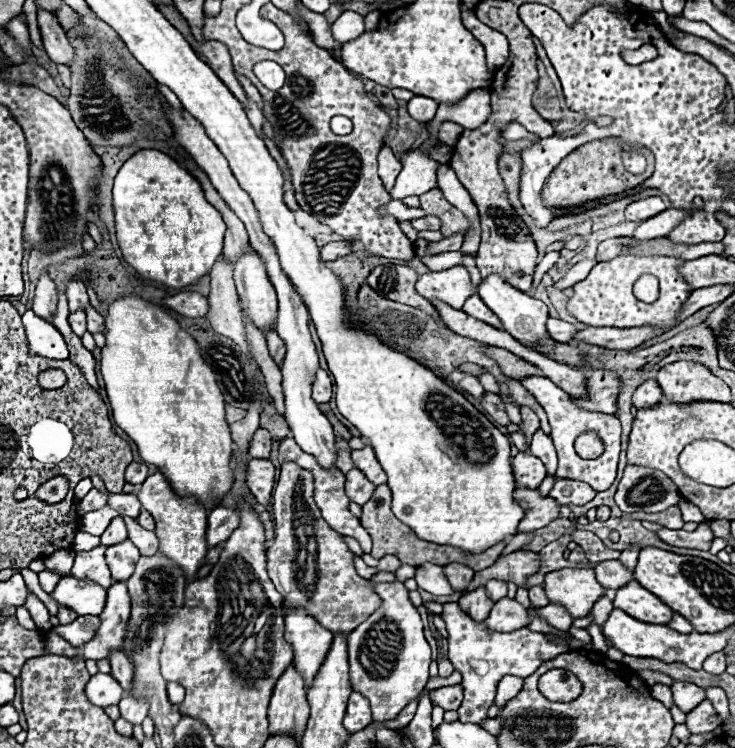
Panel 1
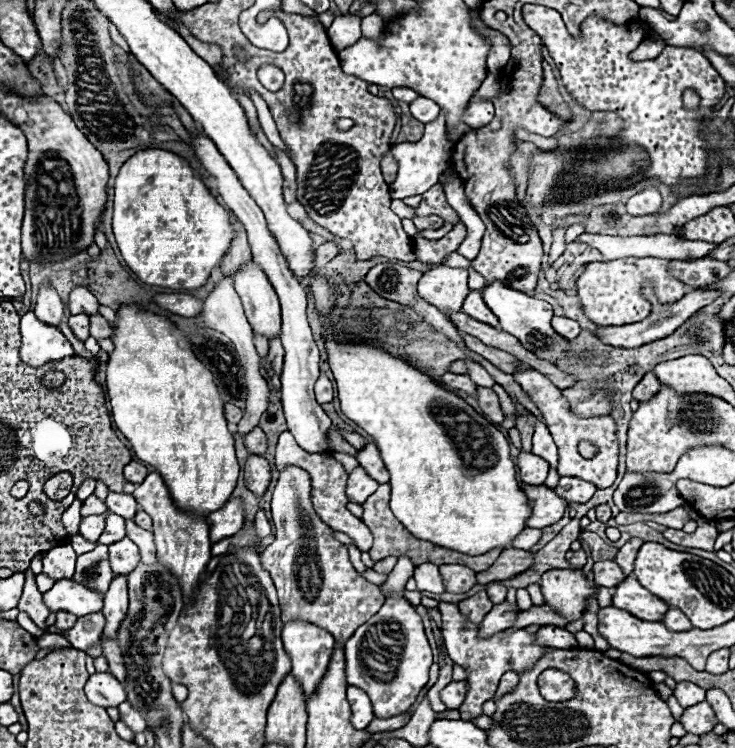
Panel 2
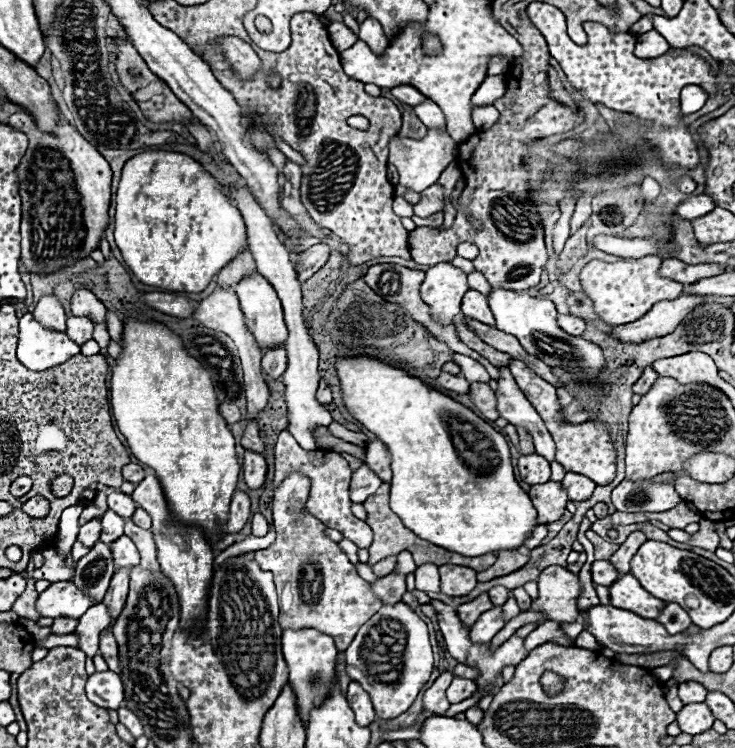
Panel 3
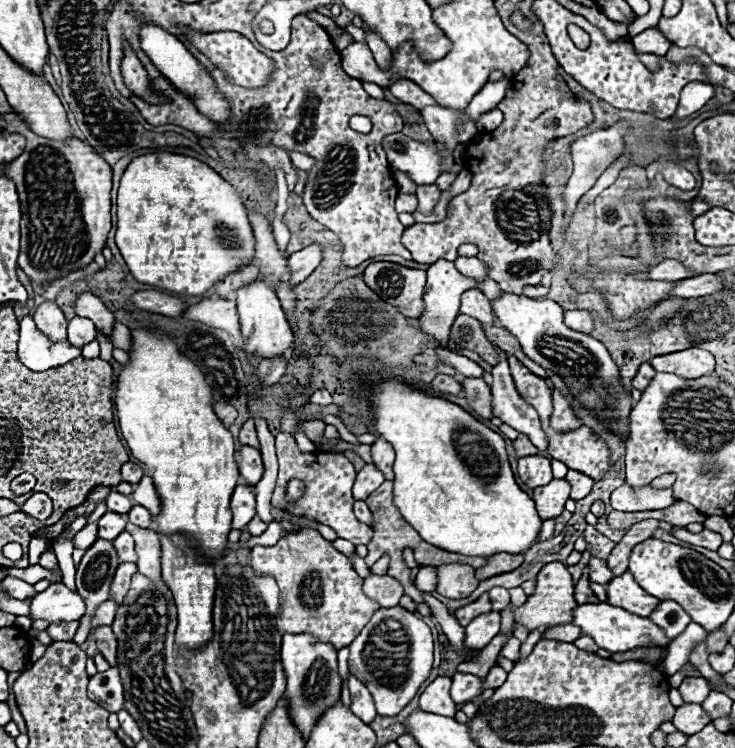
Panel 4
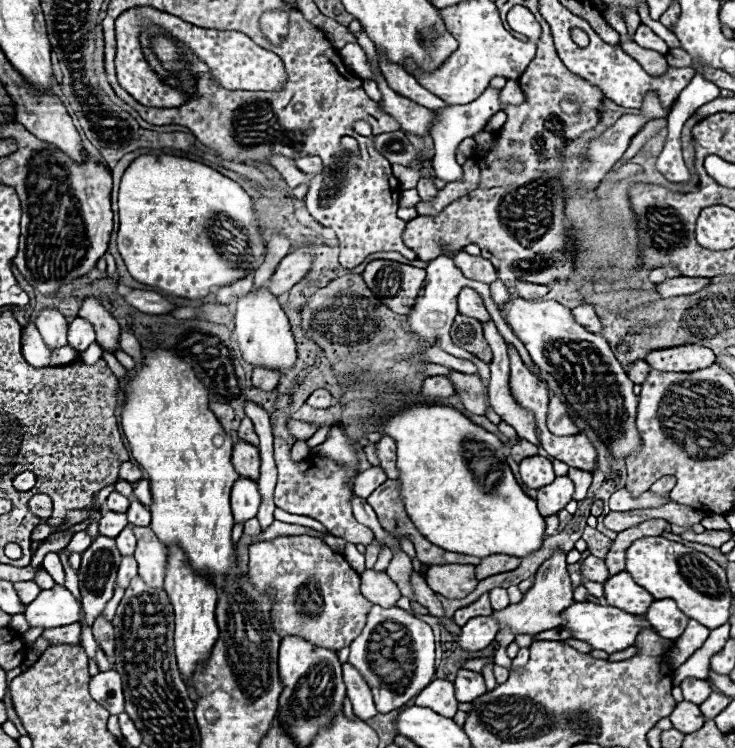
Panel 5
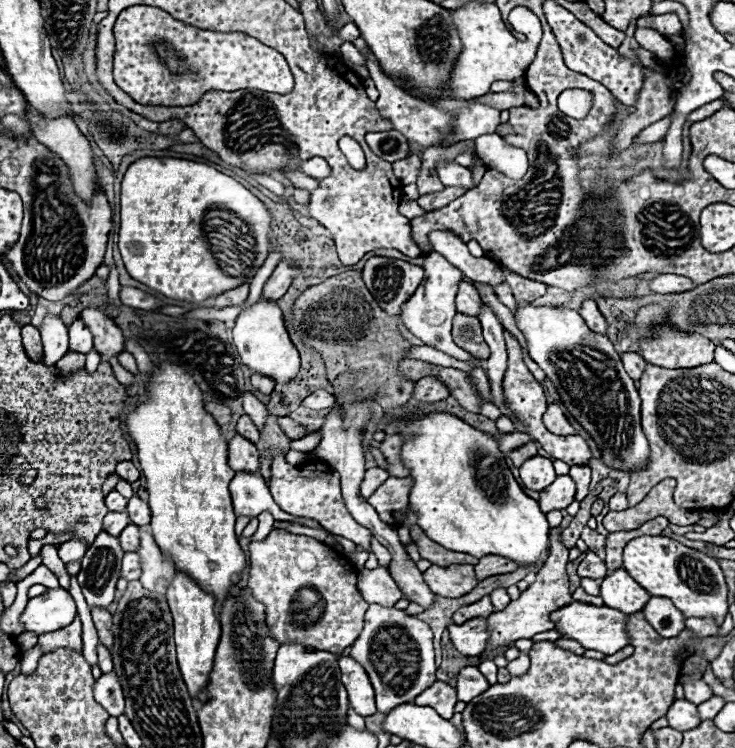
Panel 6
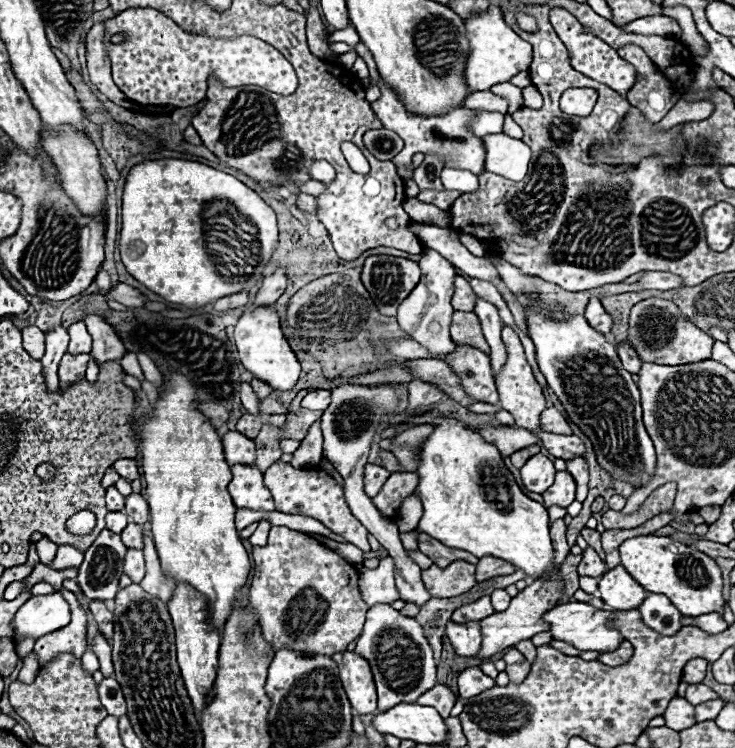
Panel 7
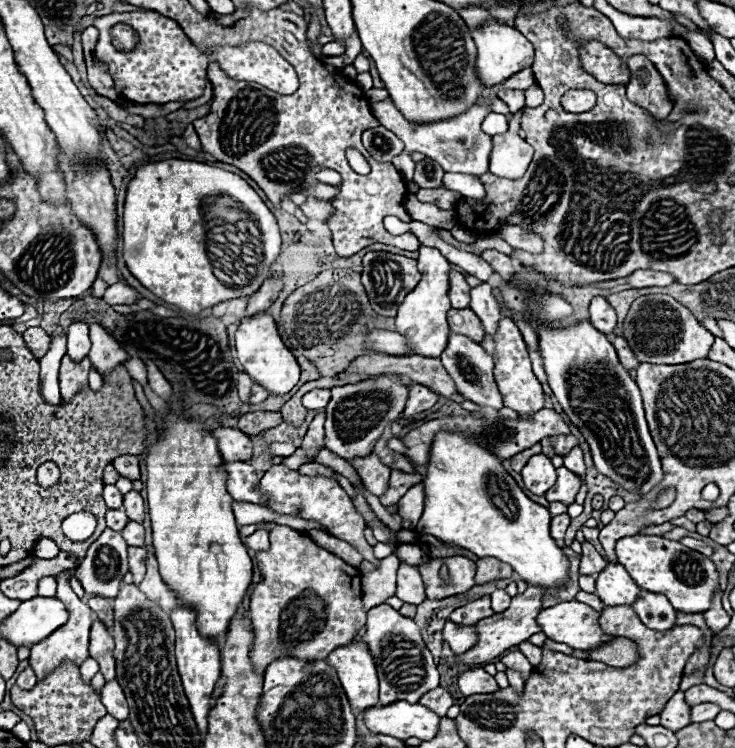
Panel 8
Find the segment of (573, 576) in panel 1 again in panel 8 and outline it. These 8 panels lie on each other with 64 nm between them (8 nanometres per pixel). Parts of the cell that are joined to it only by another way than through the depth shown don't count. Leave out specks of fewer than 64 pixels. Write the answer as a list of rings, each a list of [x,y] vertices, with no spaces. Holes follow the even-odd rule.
[[[558,514],[552,518],[552,526],[550,526],[550,532],[552,532],[552,538],[556,540],[556,544],[560,548],[564,548],[564,532],[570,524],[570,516],[568,514]],[[528,586],[524,594],[518,594],[512,598],[512,604],[508,610],[500,612],[500,614],[494,614],[490,618],[484,618],[476,624],[476,634],[478,634],[478,642],[464,654],[458,654],[456,660],[460,664],[466,664],[466,666],[480,666],[480,664],[486,664],[490,662],[492,658],[500,656],[504,650],[512,648],[512,646],[518,646],[522,642],[526,642],[532,634],[538,634],[540,632],[540,626],[536,624],[536,616],[540,614],[542,610],[542,596],[544,596],[544,590],[542,588],[536,588],[536,586]]]

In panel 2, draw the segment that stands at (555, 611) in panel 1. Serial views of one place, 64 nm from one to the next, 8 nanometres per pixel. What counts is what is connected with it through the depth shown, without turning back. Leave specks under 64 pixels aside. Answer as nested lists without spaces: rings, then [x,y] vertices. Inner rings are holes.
[[[532,606],[532,608],[526,610],[526,612],[518,612],[516,622],[510,626],[510,630],[504,630],[504,634],[512,632],[512,630],[518,630],[518,628],[526,628],[526,626],[530,626],[530,624],[538,624],[538,626],[556,624],[556,626],[564,628],[568,622],[562,620],[562,616],[554,614],[554,610],[548,608],[548,606]]]

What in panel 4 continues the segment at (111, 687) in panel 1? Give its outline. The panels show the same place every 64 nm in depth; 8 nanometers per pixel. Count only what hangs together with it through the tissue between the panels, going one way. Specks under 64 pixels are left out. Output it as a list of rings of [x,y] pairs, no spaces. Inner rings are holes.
[[[110,668],[94,674],[88,682],[88,698],[98,702],[108,712],[120,712],[120,708],[124,708],[124,692],[118,670]]]

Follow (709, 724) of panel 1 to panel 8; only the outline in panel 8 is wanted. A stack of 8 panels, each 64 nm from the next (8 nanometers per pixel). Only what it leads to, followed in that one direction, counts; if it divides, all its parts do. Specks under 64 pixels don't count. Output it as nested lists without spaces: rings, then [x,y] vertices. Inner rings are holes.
[[[678,690],[668,704],[664,706],[664,710],[660,712],[660,724],[672,732],[678,732],[678,728],[684,728],[686,724],[690,724],[690,706],[684,702],[684,692]]]

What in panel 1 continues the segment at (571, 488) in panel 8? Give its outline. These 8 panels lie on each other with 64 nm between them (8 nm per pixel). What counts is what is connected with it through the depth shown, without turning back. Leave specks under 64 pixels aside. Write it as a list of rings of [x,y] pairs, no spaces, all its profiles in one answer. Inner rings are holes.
[[[518,488],[516,500],[526,510],[524,520],[518,526],[518,532],[532,532],[544,528],[560,516],[560,504],[556,504],[556,500],[552,500],[550,496],[542,496],[538,488]]]

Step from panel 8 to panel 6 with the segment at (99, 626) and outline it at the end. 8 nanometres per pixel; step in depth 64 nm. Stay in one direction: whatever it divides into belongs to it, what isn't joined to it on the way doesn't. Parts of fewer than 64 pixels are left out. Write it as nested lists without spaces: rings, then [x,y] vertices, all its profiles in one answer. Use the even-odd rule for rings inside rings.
[[[98,642],[98,666],[102,672],[112,672],[112,658],[110,658],[110,650],[104,648],[104,644]]]

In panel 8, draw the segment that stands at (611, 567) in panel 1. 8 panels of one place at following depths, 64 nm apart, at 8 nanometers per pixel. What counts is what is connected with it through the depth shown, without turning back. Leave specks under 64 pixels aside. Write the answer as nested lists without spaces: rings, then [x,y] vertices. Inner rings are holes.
[[[582,542],[582,560],[580,560],[580,574],[598,574],[606,568],[606,560],[594,550],[592,544],[588,542]]]

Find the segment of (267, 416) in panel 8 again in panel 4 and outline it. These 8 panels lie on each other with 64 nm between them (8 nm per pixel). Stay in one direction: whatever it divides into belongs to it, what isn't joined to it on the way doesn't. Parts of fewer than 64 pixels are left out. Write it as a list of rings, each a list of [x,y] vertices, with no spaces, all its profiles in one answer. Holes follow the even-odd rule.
[[[248,418],[248,420],[244,422],[244,426],[240,428],[240,444],[248,444],[248,446],[260,448],[260,444],[258,444],[258,438],[256,438],[254,420],[252,420],[252,418]],[[310,420],[310,422],[302,422],[302,434],[306,434],[310,440],[314,440],[314,442],[318,442],[320,440],[320,436],[322,436],[322,432],[324,432],[324,422],[320,422],[320,420]]]

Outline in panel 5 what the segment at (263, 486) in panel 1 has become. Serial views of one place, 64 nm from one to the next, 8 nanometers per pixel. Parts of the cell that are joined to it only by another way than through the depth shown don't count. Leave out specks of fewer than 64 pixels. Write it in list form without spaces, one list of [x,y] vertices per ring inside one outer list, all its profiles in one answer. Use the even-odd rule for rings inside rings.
[[[238,440],[232,448],[232,464],[234,464],[234,470],[240,474],[240,476],[248,476],[252,480],[258,480],[258,474],[260,474],[260,456],[258,456],[258,448],[244,442],[244,440]]]

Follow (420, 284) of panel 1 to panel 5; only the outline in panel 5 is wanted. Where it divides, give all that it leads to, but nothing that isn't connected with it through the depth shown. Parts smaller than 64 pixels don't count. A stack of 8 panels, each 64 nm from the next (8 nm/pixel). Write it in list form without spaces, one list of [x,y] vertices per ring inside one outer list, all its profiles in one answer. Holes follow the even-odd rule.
[[[438,256],[438,258],[434,258],[434,260],[430,260],[428,266],[426,266],[426,280],[424,280],[424,286],[422,286],[422,290],[420,290],[420,294],[418,294],[416,302],[414,302],[414,306],[412,306],[410,312],[408,312],[408,324],[410,324],[412,332],[414,332],[416,336],[420,336],[422,340],[430,342],[430,344],[436,344],[436,348],[444,348],[444,352],[452,352],[452,356],[460,356],[460,358],[468,358],[468,360],[472,360],[472,362],[480,368],[480,370],[478,370],[478,376],[480,376],[482,380],[488,380],[488,378],[490,378],[488,364],[480,362],[474,354],[470,354],[470,352],[466,352],[466,350],[454,346],[452,340],[450,340],[450,326],[452,326],[452,322],[454,322],[456,314],[458,314],[456,298],[458,298],[458,292],[460,292],[464,286],[474,288],[474,290],[482,296],[491,319],[505,341],[511,343],[517,349],[524,364],[535,375],[540,376],[539,369],[536,368],[536,365],[532,361],[524,345],[505,322],[504,318],[500,316],[501,312],[497,304],[495,304],[492,298],[490,298],[490,286],[484,284],[484,282],[478,282],[478,280],[470,280],[470,278],[466,278],[466,276],[454,266],[454,262],[452,262],[448,256]]]

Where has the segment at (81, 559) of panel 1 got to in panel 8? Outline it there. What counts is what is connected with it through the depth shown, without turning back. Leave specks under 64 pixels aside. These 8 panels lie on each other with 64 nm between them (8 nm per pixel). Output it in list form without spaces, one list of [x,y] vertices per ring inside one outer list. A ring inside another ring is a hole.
[[[106,528],[102,536],[88,548],[86,558],[76,568],[76,578],[88,594],[114,598],[124,574],[128,572],[128,544],[122,532]]]

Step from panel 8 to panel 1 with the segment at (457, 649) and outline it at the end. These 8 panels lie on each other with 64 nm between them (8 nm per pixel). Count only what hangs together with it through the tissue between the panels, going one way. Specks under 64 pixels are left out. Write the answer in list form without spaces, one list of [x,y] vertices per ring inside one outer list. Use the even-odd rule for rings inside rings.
[[[510,598],[498,600],[486,618],[486,626],[494,632],[514,632],[518,628],[524,628],[528,626],[526,608]]]

